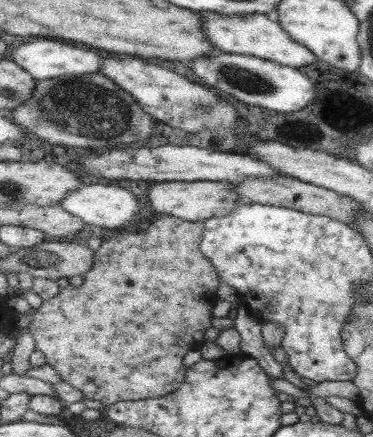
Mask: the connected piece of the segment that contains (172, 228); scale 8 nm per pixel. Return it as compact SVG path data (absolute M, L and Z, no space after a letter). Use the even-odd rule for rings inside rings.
M165 215L149 224L147 230L137 232L127 232L125 230L118 233L117 236L103 239L101 247L94 252L93 266L83 277L83 284L78 287L69 285L62 288L55 296L44 300L41 306L33 313L33 321L28 329L33 335L36 350L43 352L46 358L46 364L51 366L57 374L67 384L81 389L81 392L89 400L99 400L107 406L117 401L141 400L150 397L167 395L179 388L186 375L186 367L183 365L183 354L189 350L199 349L207 343L205 330L211 327L211 309L216 305L218 296L217 287L220 285L216 268L205 258L200 251L199 243L202 239L203 222L188 222L179 218Z

